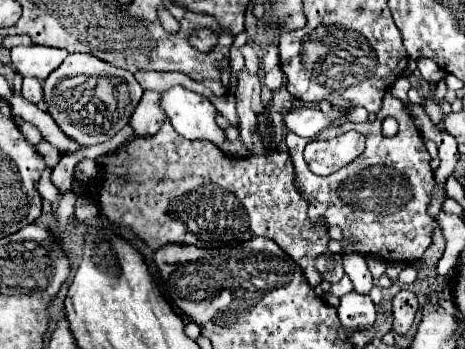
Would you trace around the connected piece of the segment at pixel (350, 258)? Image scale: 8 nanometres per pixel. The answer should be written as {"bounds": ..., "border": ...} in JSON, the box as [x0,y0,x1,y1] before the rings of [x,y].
{"bounds":[341,251,373,295],"border":[[[343,251],[341,257],[343,257],[343,269],[349,275],[349,279],[353,281],[355,291],[363,293],[363,295],[369,293],[371,287],[373,287],[373,277],[367,269],[365,257],[357,251]]]}

